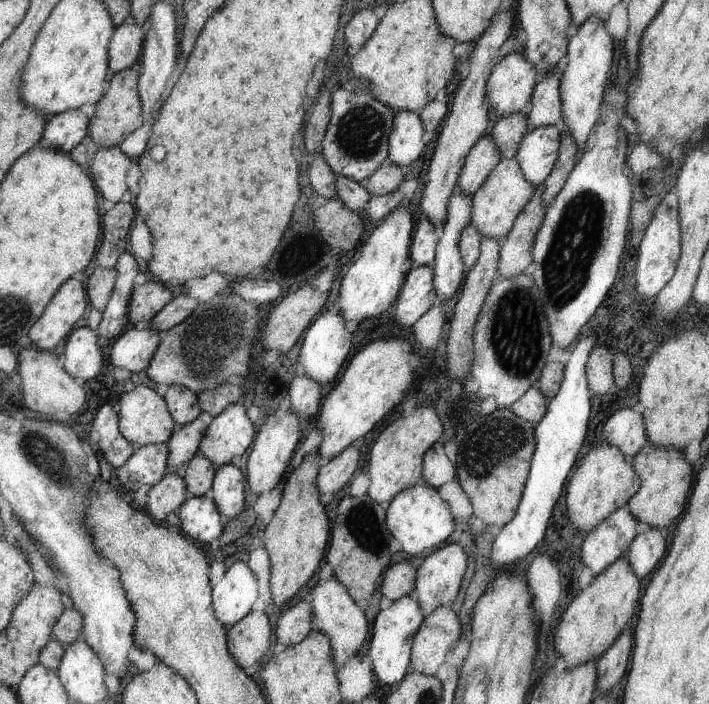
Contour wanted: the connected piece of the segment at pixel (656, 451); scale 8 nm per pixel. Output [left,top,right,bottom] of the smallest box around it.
[627,444,692,528]

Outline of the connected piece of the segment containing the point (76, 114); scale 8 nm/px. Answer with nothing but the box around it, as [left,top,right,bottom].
[40,109,90,153]

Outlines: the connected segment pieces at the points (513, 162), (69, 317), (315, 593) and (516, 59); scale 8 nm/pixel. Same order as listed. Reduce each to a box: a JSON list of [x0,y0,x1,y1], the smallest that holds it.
[[458,157,535,270],[32,277,86,351],[312,577,368,669],[487,50,536,117]]

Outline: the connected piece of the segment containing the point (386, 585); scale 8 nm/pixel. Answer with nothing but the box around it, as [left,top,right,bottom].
[382,561,418,600]

